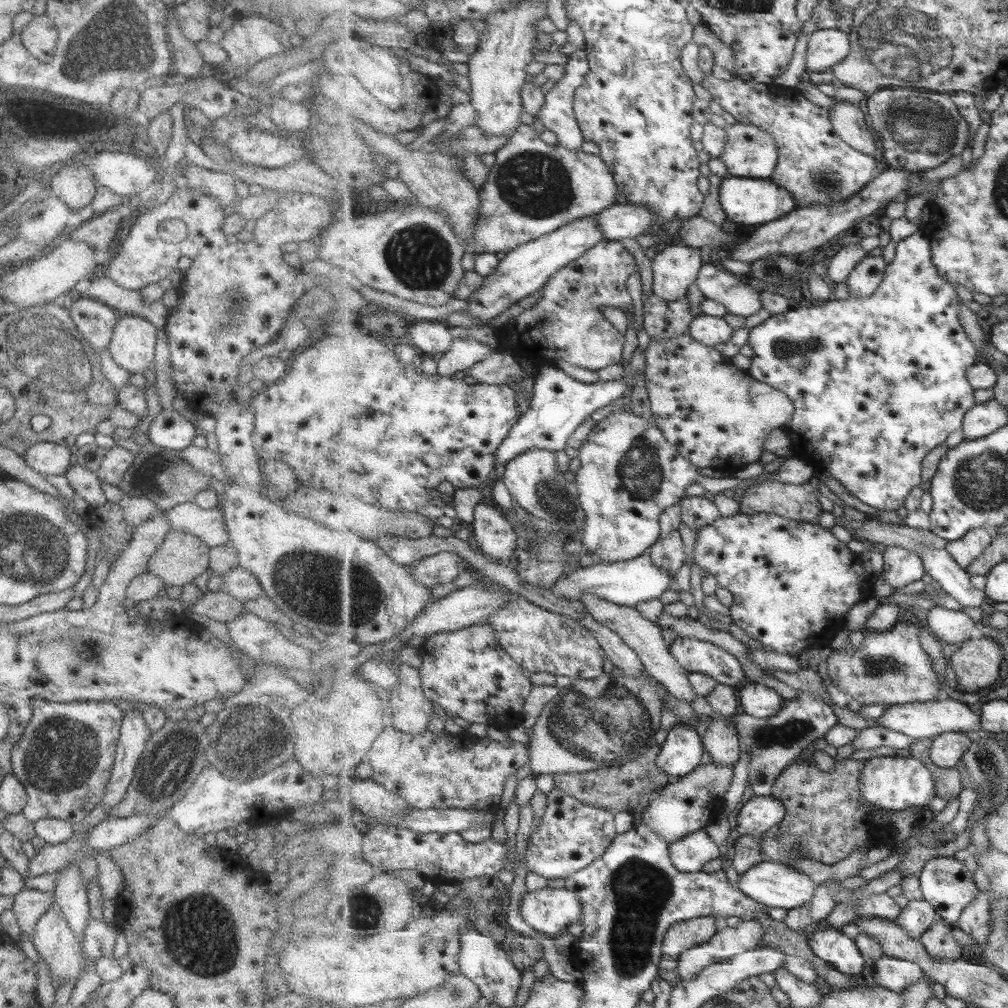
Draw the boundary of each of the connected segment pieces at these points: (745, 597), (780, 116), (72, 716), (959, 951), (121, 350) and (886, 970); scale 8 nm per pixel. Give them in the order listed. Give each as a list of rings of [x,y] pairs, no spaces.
[[[739,512],[731,517],[723,516],[714,524],[703,528],[702,534],[697,538],[697,543],[692,554],[696,559],[696,564],[698,564],[703,571],[710,572],[710,574],[716,576],[718,579],[718,586],[724,586],[724,588],[728,588],[728,590],[734,594],[734,606],[729,607],[733,623],[745,630],[749,637],[760,641],[764,650],[778,652],[779,654],[790,654],[791,656],[799,656],[809,647],[826,644],[828,638],[833,638],[837,632],[840,632],[840,630],[846,627],[848,612],[850,612],[856,604],[860,604],[860,602],[864,602],[864,600],[874,597],[878,581],[888,581],[896,588],[904,588],[904,586],[908,586],[908,584],[912,584],[912,582],[922,580],[927,573],[924,559],[922,559],[920,553],[906,547],[891,546],[887,548],[887,551],[885,552],[884,572],[882,573],[882,576],[876,576],[869,570],[865,555],[852,552],[848,543],[842,542],[832,530],[826,528],[824,525],[803,523],[791,519],[790,517],[786,518],[774,513],[749,515]]]
[[[713,73],[702,84],[726,111],[740,123],[750,123],[770,131],[781,147],[777,173],[771,179],[788,190],[799,206],[821,205],[830,209],[864,191],[880,168],[874,155],[869,155],[838,134],[832,111],[818,106],[797,87],[787,89],[775,84],[732,78],[723,80]]]
[[[36,698],[33,718],[11,750],[13,774],[25,786],[27,793],[27,804],[21,814],[31,821],[59,818],[80,826],[84,817],[101,803],[105,786],[110,783],[123,718],[122,710],[109,701],[58,703]]]
[[[943,918],[938,919],[921,939],[928,953],[938,961],[958,960],[964,956],[964,948],[954,936],[954,928]]]
[[[120,315],[111,339],[110,355],[130,373],[142,373],[154,364],[156,326],[148,319]]]
[[[884,954],[876,962],[873,975],[878,985],[904,993],[912,985],[920,983],[926,973],[917,962],[912,962],[910,959],[892,958]]]

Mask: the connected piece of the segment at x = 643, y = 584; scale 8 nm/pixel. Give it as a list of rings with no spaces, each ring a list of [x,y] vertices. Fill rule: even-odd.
[[[648,553],[630,561],[593,563],[582,566],[576,573],[564,575],[558,581],[558,584],[548,589],[551,589],[560,598],[580,599],[582,594],[592,592],[600,598],[606,598],[619,605],[636,607],[640,602],[646,602],[646,600],[652,600],[652,598],[661,599],[664,593],[670,591],[674,578],[676,579],[675,574],[660,568],[658,564],[654,564],[654,560]]]

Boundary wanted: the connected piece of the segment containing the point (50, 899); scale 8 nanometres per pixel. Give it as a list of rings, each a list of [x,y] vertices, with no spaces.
[[[24,887],[14,896],[13,910],[16,912],[21,932],[26,932],[30,938],[34,934],[34,927],[50,905],[54,903],[53,891],[40,891],[34,888]]]

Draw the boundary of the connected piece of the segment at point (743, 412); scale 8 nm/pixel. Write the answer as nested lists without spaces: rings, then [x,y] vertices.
[[[691,333],[672,340],[652,340],[645,356],[646,383],[656,422],[678,451],[700,469],[728,473],[763,461],[768,454],[764,448],[768,436],[776,428],[783,429],[796,414],[796,406],[788,394],[758,381],[749,371],[736,366],[734,357],[726,358],[716,348],[698,342]]]

